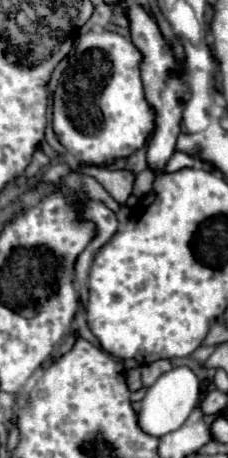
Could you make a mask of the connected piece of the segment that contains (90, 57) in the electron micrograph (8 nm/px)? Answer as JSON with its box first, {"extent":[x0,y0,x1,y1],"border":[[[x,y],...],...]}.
{"extent":[53,32,155,166],"border":[[[87,32],[79,38],[73,58],[69,58],[69,66],[59,78],[59,86],[53,96],[53,130],[59,142],[75,156],[79,164],[95,164],[101,166],[115,158],[131,156],[135,150],[143,148],[151,136],[155,114],[145,100],[141,70],[139,70],[141,54],[133,46],[133,42],[117,32]]]}

